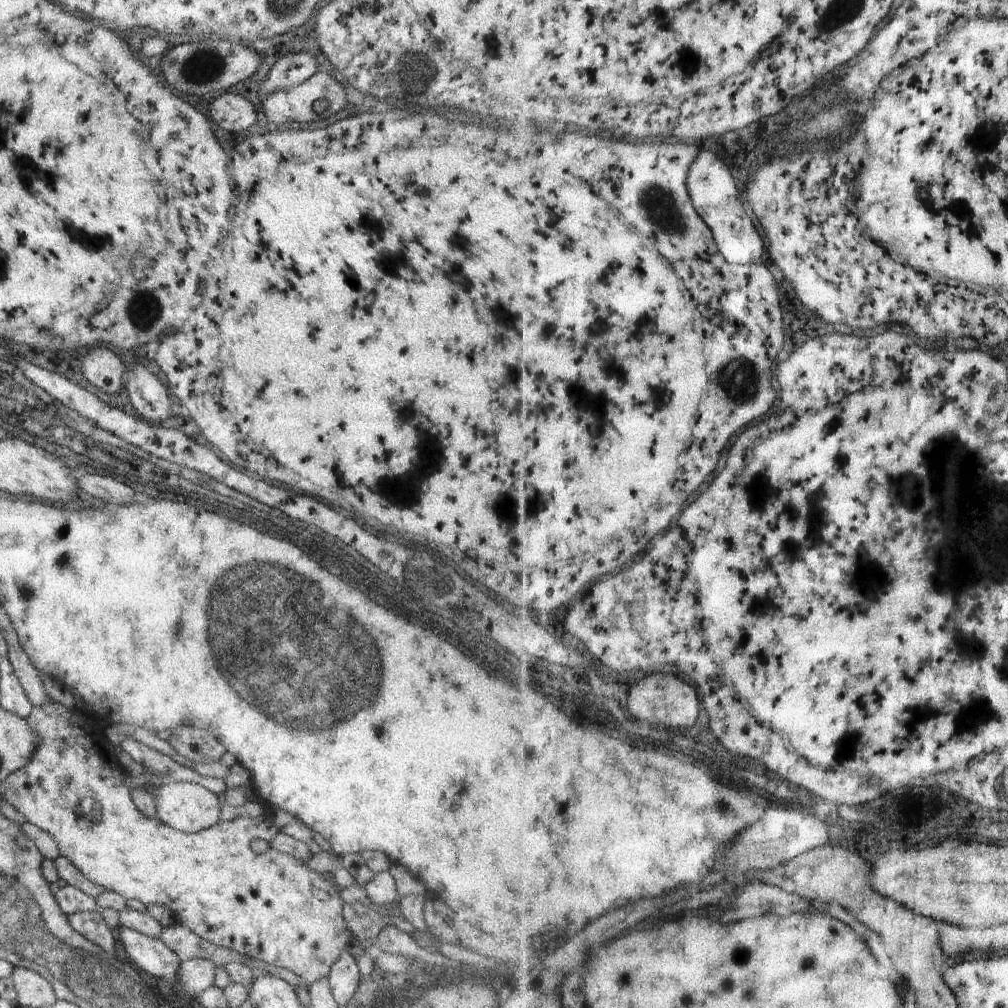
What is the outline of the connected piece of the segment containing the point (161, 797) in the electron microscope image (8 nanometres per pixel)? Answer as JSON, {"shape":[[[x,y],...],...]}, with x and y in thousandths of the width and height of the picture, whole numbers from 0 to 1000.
{"shape":[[[168,775],[161,779],[153,792],[157,813],[182,826],[195,826],[212,819],[218,814],[220,796],[205,782],[194,777]]]}

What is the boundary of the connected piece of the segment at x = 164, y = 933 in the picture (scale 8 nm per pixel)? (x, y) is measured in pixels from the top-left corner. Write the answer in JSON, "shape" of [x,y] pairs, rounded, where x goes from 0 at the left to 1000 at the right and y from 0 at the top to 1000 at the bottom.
{"shape":[[[177,915],[162,920],[158,932],[164,935],[180,953],[206,951],[217,958],[226,958],[226,954],[234,955],[236,952],[232,944],[198,931]]]}

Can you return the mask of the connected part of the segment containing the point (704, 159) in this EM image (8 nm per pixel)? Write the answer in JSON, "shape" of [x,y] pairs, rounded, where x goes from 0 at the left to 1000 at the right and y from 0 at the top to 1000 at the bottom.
{"shape":[[[696,149],[692,159],[685,167],[683,187],[691,209],[702,224],[708,228],[710,238],[714,240],[714,248],[718,248],[718,254],[722,256],[722,260],[748,262],[758,254],[760,240],[754,234],[748,218],[744,216],[744,212],[740,210],[740,206],[734,198],[734,188],[732,188],[732,183],[726,175],[724,167],[708,151]]]}

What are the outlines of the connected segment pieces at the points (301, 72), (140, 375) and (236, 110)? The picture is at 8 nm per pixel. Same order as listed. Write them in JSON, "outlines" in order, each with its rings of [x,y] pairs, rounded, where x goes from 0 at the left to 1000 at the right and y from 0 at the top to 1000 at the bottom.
{"outlines":[[[[290,52],[270,65],[262,83],[258,85],[258,97],[263,98],[272,90],[292,87],[313,71],[315,63],[306,52]]],[[[129,361],[125,367],[125,389],[131,403],[141,415],[151,419],[161,419],[171,411],[171,401],[161,379],[139,361]]],[[[230,91],[215,93],[209,96],[208,115],[212,121],[222,127],[224,131],[242,131],[254,121],[252,105],[240,97],[238,93]]]]}

